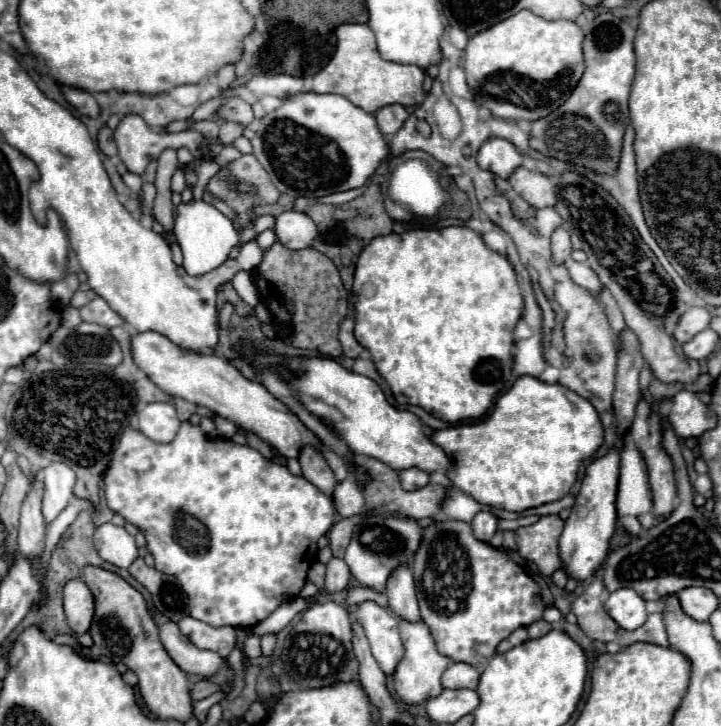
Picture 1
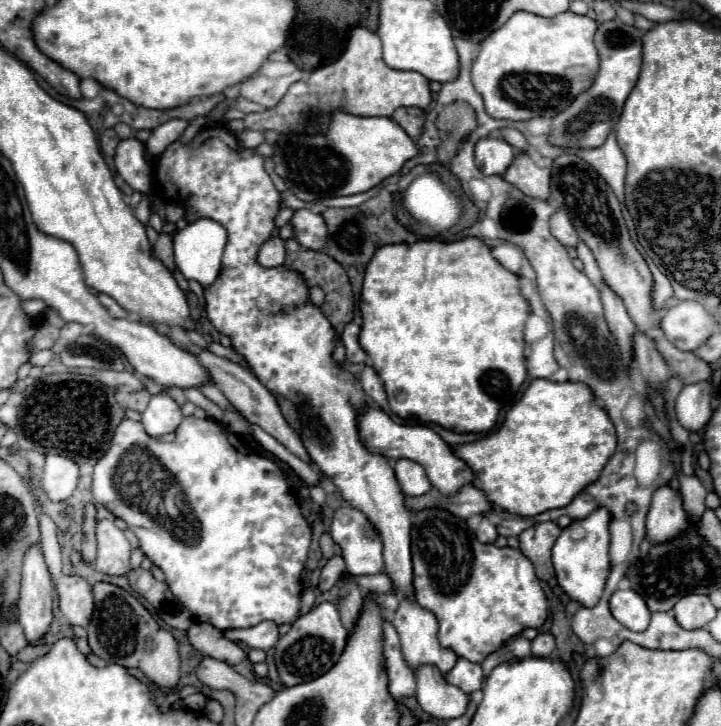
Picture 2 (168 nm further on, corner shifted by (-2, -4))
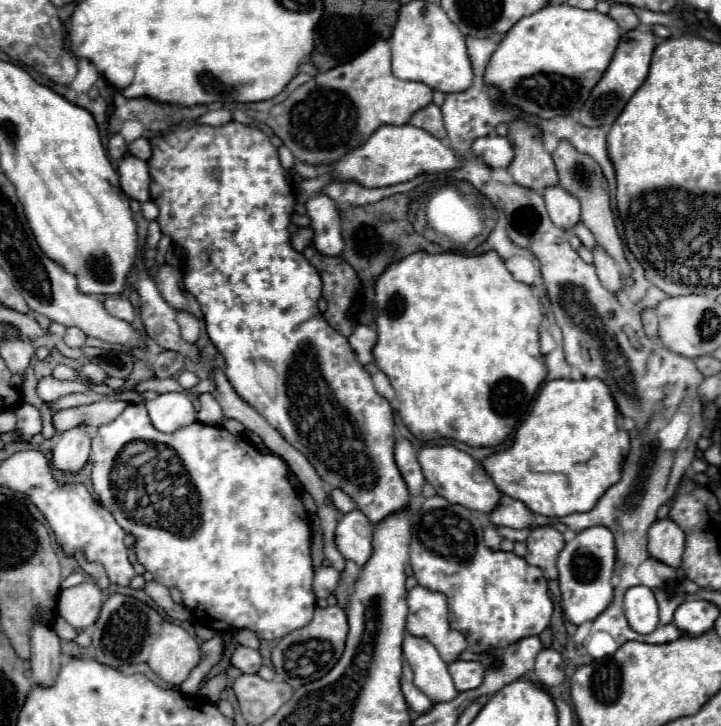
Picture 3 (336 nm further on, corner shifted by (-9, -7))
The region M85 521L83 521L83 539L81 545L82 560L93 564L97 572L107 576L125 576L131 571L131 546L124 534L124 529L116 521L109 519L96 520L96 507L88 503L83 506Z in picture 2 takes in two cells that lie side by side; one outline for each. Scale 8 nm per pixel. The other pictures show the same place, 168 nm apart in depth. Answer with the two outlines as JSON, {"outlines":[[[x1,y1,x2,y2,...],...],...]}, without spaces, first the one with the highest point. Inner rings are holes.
{"outlines":[[[88,503,83,506,85,521,83,521,83,539,81,545,82,560,88,564,93,564,97,558,96,540,96,507]],[[98,520,96,523,97,558,93,566,107,576,125,576,131,571,131,546,124,529,116,521]]]}

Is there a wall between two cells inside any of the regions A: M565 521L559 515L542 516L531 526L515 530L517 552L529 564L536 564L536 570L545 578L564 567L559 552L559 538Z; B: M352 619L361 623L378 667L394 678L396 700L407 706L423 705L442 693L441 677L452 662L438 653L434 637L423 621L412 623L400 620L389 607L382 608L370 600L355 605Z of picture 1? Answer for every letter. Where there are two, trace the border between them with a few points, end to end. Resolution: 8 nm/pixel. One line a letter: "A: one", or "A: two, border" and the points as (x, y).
A: one
B: two, border (400, 620), (398, 622), (398, 633), (403, 650), (391, 674)

